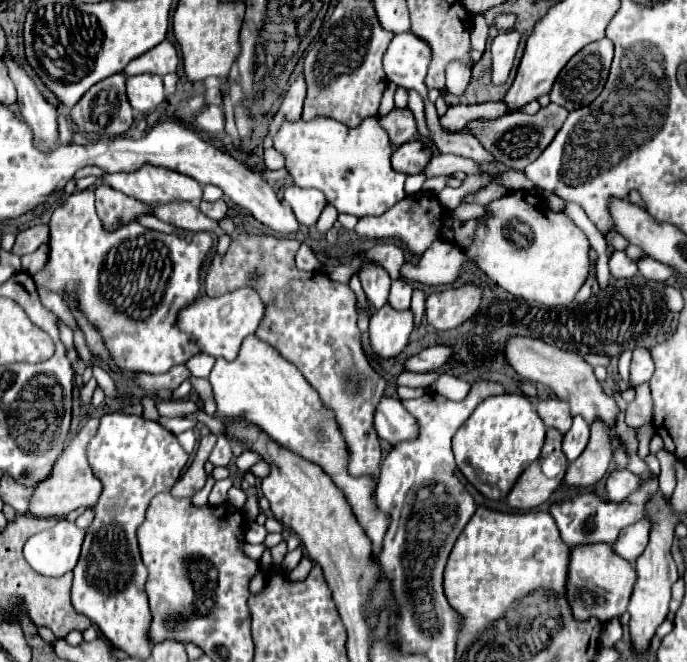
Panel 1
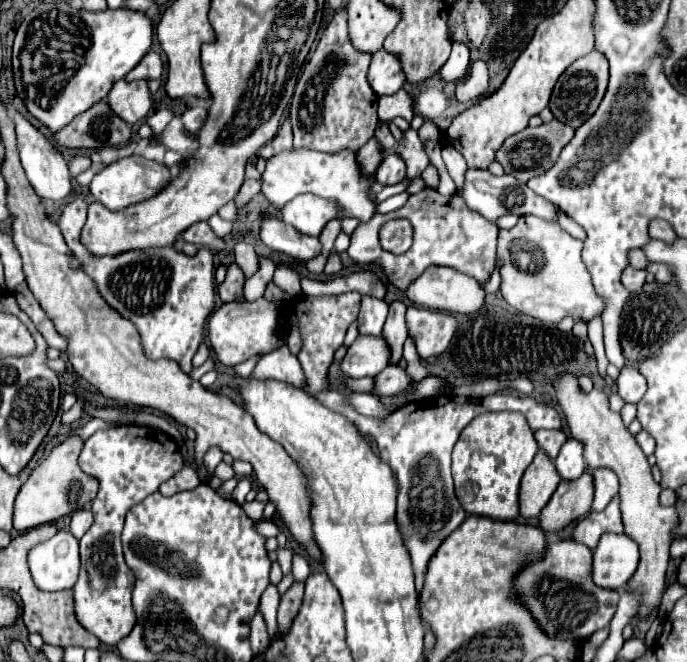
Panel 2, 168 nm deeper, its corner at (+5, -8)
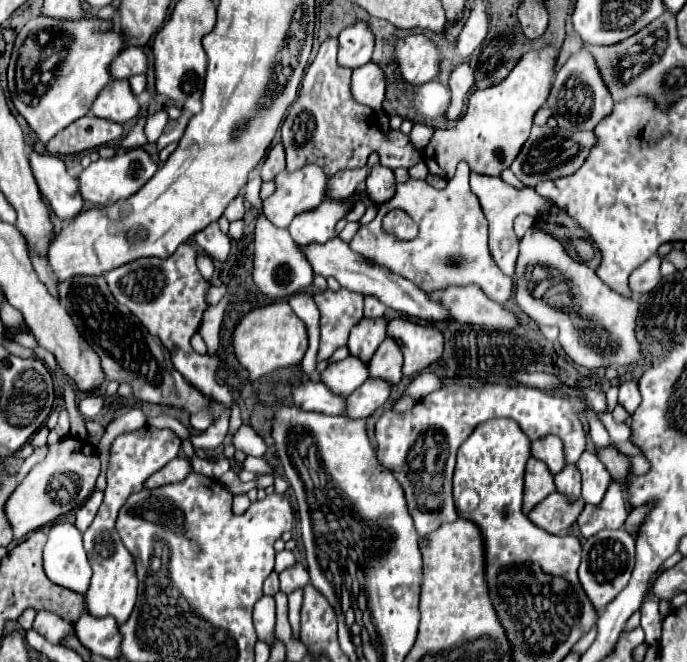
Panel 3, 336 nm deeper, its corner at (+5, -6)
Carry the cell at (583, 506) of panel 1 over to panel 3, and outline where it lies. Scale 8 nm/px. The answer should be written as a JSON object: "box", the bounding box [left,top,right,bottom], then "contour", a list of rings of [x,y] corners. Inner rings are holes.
{"box":[577,482,627,538],"contour":[[[611,482],[601,504],[597,506],[587,504],[581,516],[577,518],[577,524],[581,534],[589,538],[603,528],[611,530],[621,528],[625,524],[625,518],[627,518],[627,492],[621,484]]]}

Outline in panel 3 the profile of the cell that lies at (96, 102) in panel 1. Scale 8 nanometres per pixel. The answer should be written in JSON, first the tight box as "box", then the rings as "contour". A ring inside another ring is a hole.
{"box":[47,116,123,154],"contour":[[[83,116],[47,142],[47,152],[75,154],[103,146],[123,136],[123,126],[97,116]]]}

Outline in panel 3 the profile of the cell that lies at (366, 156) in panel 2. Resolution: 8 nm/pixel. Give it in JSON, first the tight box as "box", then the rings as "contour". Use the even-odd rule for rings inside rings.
{"box":[329,168,369,198],"contour":[[[355,168],[355,170],[339,170],[333,178],[331,178],[331,186],[329,186],[329,198],[347,198],[351,196],[361,182],[365,182],[369,174],[369,168]]]}

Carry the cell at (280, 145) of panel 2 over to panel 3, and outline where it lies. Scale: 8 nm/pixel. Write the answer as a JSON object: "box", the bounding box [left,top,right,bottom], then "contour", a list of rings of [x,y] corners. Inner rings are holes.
{"box":[261,142,285,180],"contour":[[[277,142],[265,156],[265,162],[261,166],[261,178],[263,180],[273,180],[279,170],[285,170],[285,148],[283,142]]]}

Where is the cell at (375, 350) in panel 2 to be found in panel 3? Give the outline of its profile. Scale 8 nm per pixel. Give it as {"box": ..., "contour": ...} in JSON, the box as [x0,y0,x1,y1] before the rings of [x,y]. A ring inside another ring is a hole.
{"box":[321,356,369,396],"contour":[[[347,356],[345,360],[331,362],[327,370],[321,374],[325,386],[335,390],[335,394],[349,396],[369,378],[369,364],[359,356]]]}

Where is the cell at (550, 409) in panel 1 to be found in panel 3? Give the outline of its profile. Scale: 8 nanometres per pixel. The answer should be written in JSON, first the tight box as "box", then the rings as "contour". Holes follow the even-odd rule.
{"box":[533,436,565,474],"contour":[[[543,436],[533,442],[533,452],[535,458],[543,460],[549,470],[555,474],[565,466],[565,456],[563,456],[563,440],[559,436]]]}

